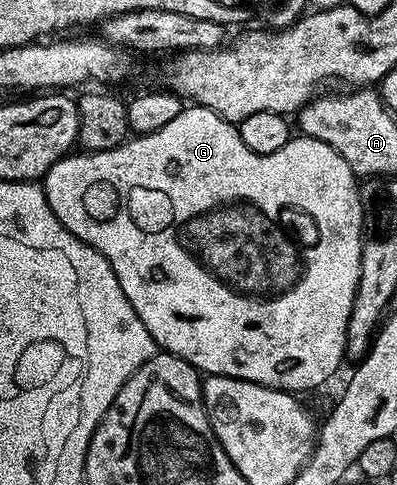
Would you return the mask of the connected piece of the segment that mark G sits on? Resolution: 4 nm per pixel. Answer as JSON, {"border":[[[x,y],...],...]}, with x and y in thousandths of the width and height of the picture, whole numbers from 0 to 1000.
{"border":[[[496,216],[471,219],[463,233],[433,241],[433,249],[423,258],[413,258],[413,266],[393,266],[390,270],[350,276],[345,282],[320,285],[317,293],[302,297],[292,307],[232,311],[224,315],[179,315],[166,326],[141,332],[141,340],[131,340],[131,348],[121,348],[121,357],[111,365],[116,412],[131,431],[131,439],[151,456],[151,464],[161,464],[161,472],[171,472],[171,480],[189,485],[191,491],[219,501],[232,513],[242,513],[267,532],[272,546],[282,546],[282,555],[292,563],[292,579],[302,579],[302,596],[312,596],[312,612],[322,612],[332,637],[343,637],[353,662],[363,662],[373,687],[383,687],[390,709],[411,726],[474,744],[501,769],[594,777],[615,786],[652,790],[662,798],[683,798],[698,806],[725,806],[733,810],[781,806],[788,798],[801,798],[809,790],[826,788],[849,769],[851,755],[866,748],[866,734],[872,730],[872,672],[877,670],[877,654],[887,645],[887,621],[897,612],[897,596],[907,579],[907,538],[912,536],[917,437],[907,423],[907,406],[897,400],[904,384],[904,371],[897,367],[892,355],[874,346],[866,324],[856,324],[846,315],[846,307],[816,303],[806,291],[796,291],[793,287],[741,282],[720,293],[715,307],[695,307],[690,320],[632,320],[630,309],[610,301],[605,274],[594,268],[592,256],[572,254],[564,241],[537,235],[521,221]]]}

